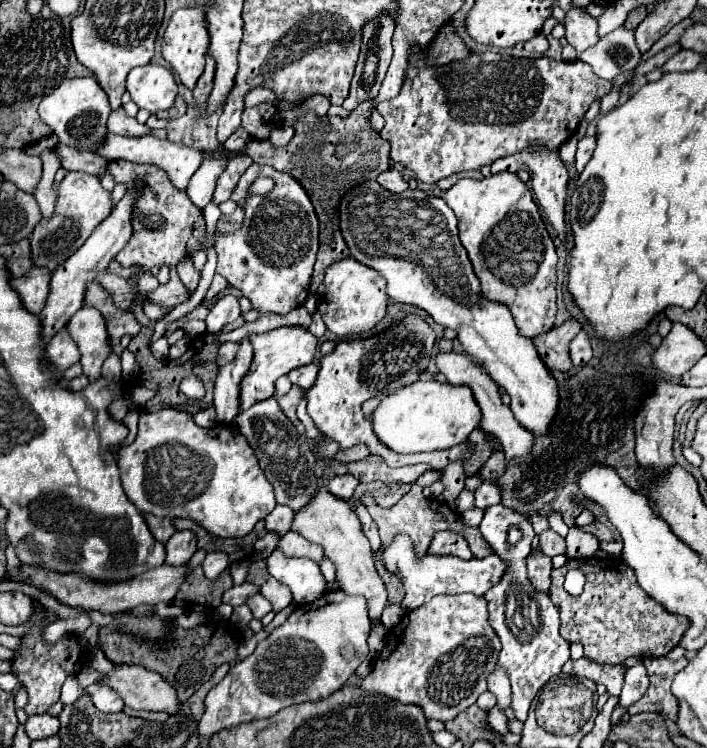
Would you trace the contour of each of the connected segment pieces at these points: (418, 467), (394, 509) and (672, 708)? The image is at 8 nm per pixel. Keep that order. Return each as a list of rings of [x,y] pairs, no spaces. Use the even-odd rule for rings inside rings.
[[[367,456],[363,460],[357,462],[347,462],[345,468],[355,474],[355,478],[359,478],[361,482],[373,482],[373,480],[381,480],[381,482],[415,482],[425,470],[429,470],[427,464],[415,464],[415,466],[401,466],[401,468],[391,468],[385,464],[383,458],[379,456]]]
[[[413,484],[411,490],[409,490],[395,506],[391,506],[391,508],[381,508],[381,506],[377,506],[375,500],[371,500],[369,496],[363,496],[363,504],[367,506],[371,518],[377,522],[377,526],[379,526],[379,536],[381,536],[381,542],[383,542],[383,544],[391,544],[397,534],[407,534],[407,536],[411,538],[411,542],[413,542],[415,552],[417,552],[419,556],[423,556],[423,554],[427,554],[427,548],[429,548],[429,544],[431,544],[431,538],[433,538],[433,534],[435,534],[437,530],[455,530],[455,532],[459,532],[459,534],[469,542],[469,548],[471,548],[471,552],[473,552],[477,558],[485,558],[485,556],[489,556],[489,554],[493,554],[491,546],[483,540],[483,536],[481,536],[481,532],[479,532],[477,526],[467,526],[467,524],[463,524],[463,518],[461,518],[457,512],[453,512],[447,504],[441,504],[441,502],[437,502],[437,500],[425,498],[423,492],[421,492],[421,486],[417,486],[417,484]]]
[[[645,658],[643,664],[647,668],[649,674],[649,688],[647,692],[633,704],[629,706],[629,714],[639,714],[645,710],[659,710],[663,712],[671,722],[677,722],[677,714],[679,714],[679,700],[673,696],[671,692],[671,682],[675,678],[675,674],[687,666],[687,658],[679,658],[675,662],[667,660],[667,658]]]

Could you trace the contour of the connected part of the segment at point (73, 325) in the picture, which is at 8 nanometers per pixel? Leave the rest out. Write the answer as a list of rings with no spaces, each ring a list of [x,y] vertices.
[[[83,306],[69,320],[69,332],[79,346],[83,374],[87,374],[91,382],[97,380],[103,360],[111,354],[107,324],[101,312],[93,306]]]

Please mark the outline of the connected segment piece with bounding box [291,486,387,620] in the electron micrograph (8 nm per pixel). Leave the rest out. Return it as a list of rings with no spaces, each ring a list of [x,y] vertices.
[[[319,486],[309,504],[305,504],[293,518],[291,530],[303,534],[307,540],[317,542],[323,546],[325,556],[337,566],[337,582],[341,584],[341,590],[347,594],[361,594],[367,598],[369,604],[369,616],[377,620],[387,604],[387,592],[383,588],[383,582],[375,570],[373,554],[369,548],[369,540],[363,534],[361,522],[357,514],[353,512],[353,506],[349,500],[333,496],[325,486]]]

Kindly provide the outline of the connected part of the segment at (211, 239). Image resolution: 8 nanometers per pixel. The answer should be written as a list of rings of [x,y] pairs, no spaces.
[[[111,162],[109,172],[115,176],[115,182],[125,182],[127,186],[129,182],[135,182],[135,180],[149,182],[147,190],[143,192],[133,212],[133,236],[129,244],[115,256],[117,262],[125,268],[129,268],[131,264],[141,264],[145,268],[153,268],[161,264],[177,266],[179,260],[189,258],[199,250],[213,248],[219,234],[231,234],[241,228],[239,222],[233,222],[221,216],[217,222],[217,232],[213,236],[207,236],[203,210],[197,208],[183,190],[177,190],[167,178],[167,172],[163,172],[161,168],[137,166],[133,162]]]

